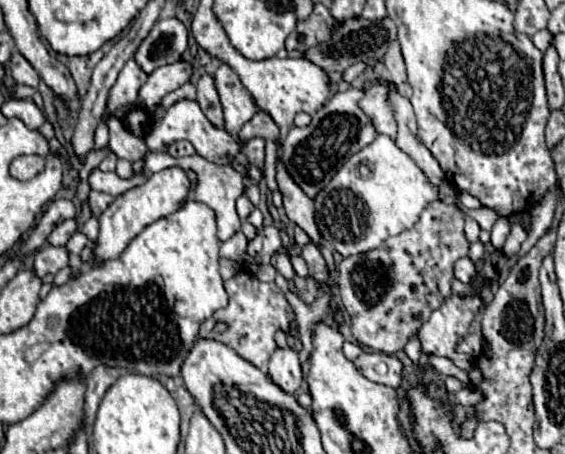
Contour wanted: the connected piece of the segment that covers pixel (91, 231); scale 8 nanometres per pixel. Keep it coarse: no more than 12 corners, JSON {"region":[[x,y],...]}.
{"region":[[97,217],[87,219],[79,227],[89,241],[95,241],[99,223]]}

